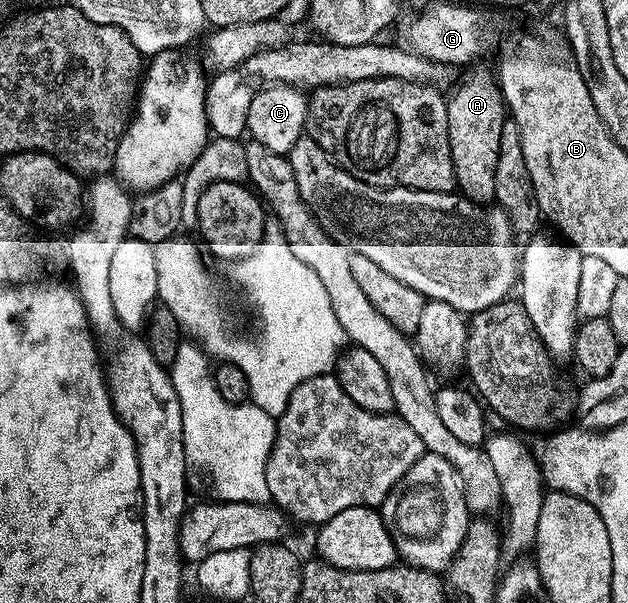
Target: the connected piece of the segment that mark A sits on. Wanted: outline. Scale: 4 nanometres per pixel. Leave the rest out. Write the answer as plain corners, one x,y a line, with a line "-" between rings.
482,64
472,65
447,100
450,158
458,189
470,200
491,202
496,188
497,158
500,157
501,130
509,113
498,79

